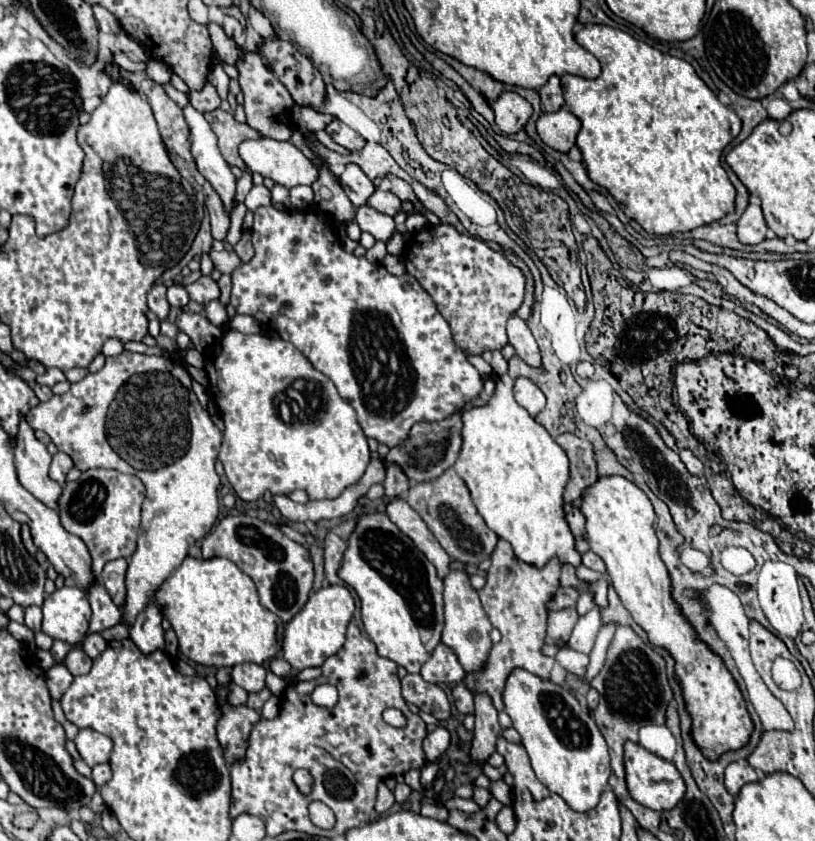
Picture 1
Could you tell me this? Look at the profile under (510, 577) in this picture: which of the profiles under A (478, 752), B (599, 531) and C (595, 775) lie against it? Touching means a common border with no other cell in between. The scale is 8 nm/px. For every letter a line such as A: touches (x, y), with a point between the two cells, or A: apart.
A: touches (490, 697)
B: apart
C: touches (511, 673)

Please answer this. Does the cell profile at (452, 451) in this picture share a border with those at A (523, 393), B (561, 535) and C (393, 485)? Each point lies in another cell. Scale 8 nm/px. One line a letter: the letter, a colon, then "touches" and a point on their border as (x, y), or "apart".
A: apart
B: touches (460, 437)
C: touches (402, 469)

